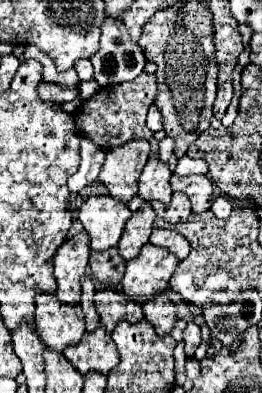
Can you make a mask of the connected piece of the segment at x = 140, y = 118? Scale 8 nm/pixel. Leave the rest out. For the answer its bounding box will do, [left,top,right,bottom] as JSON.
[73,72,157,150]

